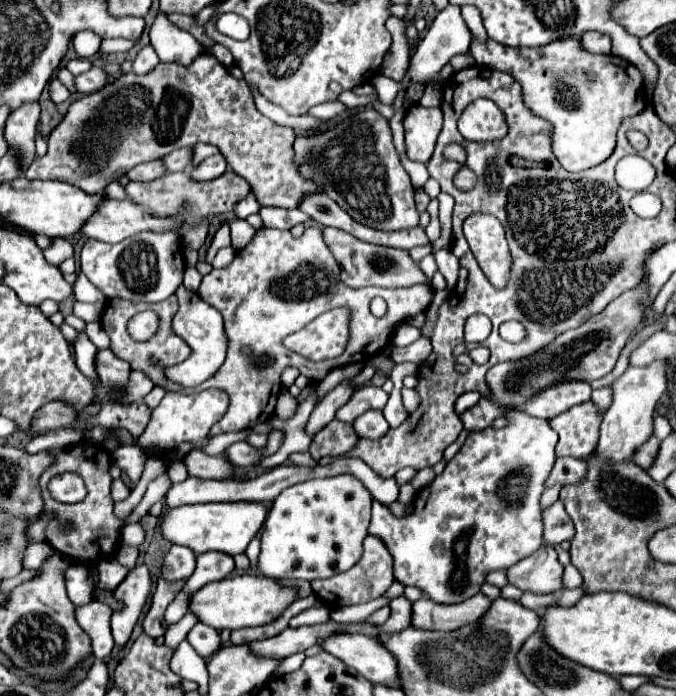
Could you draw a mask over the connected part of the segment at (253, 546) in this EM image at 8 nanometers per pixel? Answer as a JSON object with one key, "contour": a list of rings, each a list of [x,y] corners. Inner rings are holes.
{"contour":[[[254,538],[250,544],[248,544],[248,548],[246,548],[246,556],[248,556],[250,560],[250,568],[252,568],[253,571],[257,571],[257,562],[258,562],[258,556],[260,554],[260,540],[258,538]]]}

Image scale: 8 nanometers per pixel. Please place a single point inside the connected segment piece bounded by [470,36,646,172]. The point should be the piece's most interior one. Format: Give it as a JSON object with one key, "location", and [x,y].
{"location":[586,96]}

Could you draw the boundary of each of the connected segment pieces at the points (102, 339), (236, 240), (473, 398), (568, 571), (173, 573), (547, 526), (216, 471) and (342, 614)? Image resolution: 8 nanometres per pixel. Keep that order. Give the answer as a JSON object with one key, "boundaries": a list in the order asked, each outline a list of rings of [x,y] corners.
{"boundaries":[[[[92,322],[92,324],[88,324],[88,326],[86,326],[86,334],[88,334],[88,338],[90,338],[100,350],[104,350],[104,348],[110,346],[108,334],[102,330],[100,322]]],[[[246,220],[230,222],[230,230],[232,230],[232,248],[234,250],[244,248],[252,240],[252,236],[256,234],[256,230]]],[[[464,392],[464,394],[456,400],[456,412],[462,414],[464,410],[472,408],[478,400],[480,400],[480,392]]],[[[568,564],[568,566],[564,568],[562,584],[564,584],[564,590],[572,590],[572,588],[578,588],[578,586],[582,584],[582,576],[580,576],[580,572],[578,572],[572,564]]],[[[174,544],[164,558],[162,576],[166,576],[168,582],[180,582],[180,580],[188,580],[194,568],[196,568],[196,554],[186,546]]],[[[558,500],[554,506],[544,510],[544,540],[550,544],[560,544],[564,540],[572,540],[570,534],[570,518],[566,516],[564,504]]],[[[192,450],[186,458],[184,464],[188,466],[188,472],[198,478],[236,478],[236,466],[228,460],[228,456],[218,454],[218,456],[208,456],[200,450]]],[[[377,598],[365,604],[340,606],[331,611],[330,618],[340,624],[363,622],[378,608],[389,605],[389,603],[388,598]]]]}

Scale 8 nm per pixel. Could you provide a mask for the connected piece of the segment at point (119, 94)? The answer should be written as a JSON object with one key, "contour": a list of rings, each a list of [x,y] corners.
{"contour":[[[202,52],[190,66],[180,64],[158,64],[148,74],[122,74],[114,82],[106,84],[100,92],[92,92],[72,102],[64,120],[52,130],[48,138],[48,152],[44,158],[36,158],[26,170],[28,180],[60,180],[78,186],[88,194],[102,192],[110,182],[124,176],[130,168],[158,160],[168,152],[194,146],[198,142],[214,144],[224,154],[226,162],[236,174],[240,174],[252,186],[258,202],[262,206],[274,208],[298,208],[300,200],[308,194],[318,194],[320,188],[312,180],[304,180],[296,172],[292,160],[294,130],[280,126],[260,114],[254,106],[252,92],[244,80],[236,80],[226,66],[222,66],[212,54]]]}

